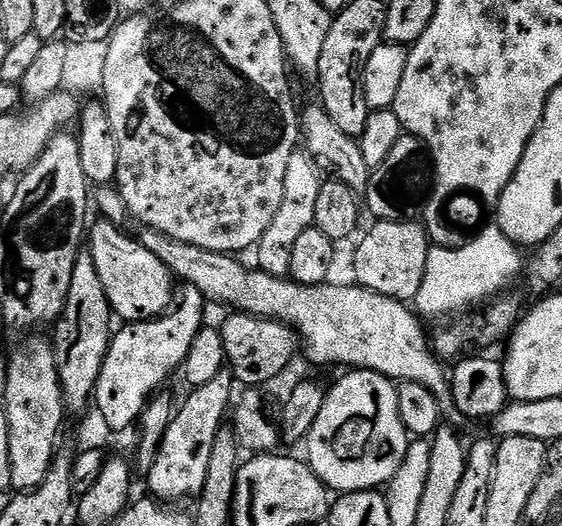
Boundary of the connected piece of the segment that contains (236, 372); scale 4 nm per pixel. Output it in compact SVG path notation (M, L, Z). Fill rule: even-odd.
M232 313L224 324L218 327L222 345L226 349L226 363L237 384L248 389L260 389L277 376L298 355L302 344L299 335L292 327L277 319L263 319L257 315Z

